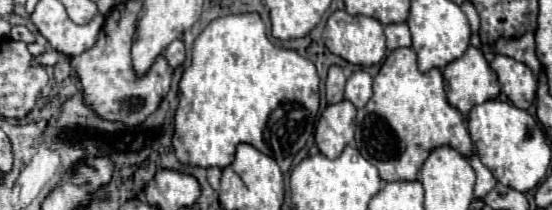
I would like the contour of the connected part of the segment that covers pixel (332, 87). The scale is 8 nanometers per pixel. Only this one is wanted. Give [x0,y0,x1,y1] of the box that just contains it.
[327,66,345,104]

